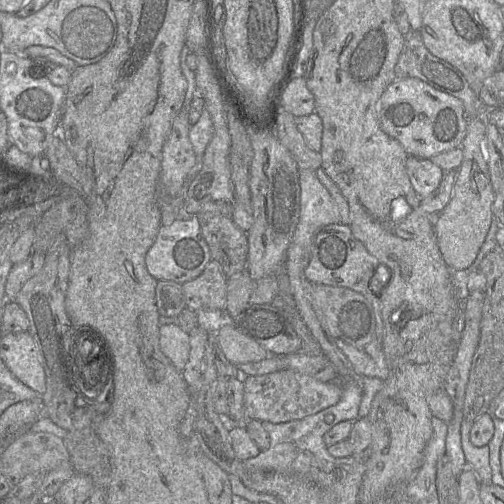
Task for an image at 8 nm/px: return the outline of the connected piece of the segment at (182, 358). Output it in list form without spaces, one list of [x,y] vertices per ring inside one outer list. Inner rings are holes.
[[[175,324],[160,325],[159,344],[162,353],[182,372],[190,352],[189,334]]]

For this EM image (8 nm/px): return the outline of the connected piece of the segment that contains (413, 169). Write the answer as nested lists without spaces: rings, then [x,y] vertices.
[[[408,156],[406,171],[414,190],[421,199],[427,198],[437,190],[445,173],[431,159],[414,156]]]

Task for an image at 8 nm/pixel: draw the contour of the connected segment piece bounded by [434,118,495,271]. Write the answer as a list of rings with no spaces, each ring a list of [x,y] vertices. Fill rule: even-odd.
[[[468,118],[461,144],[463,159],[457,169],[452,197],[441,212],[434,229],[441,255],[450,270],[470,267],[487,236],[493,220],[493,192],[485,145],[486,124],[480,118]]]

